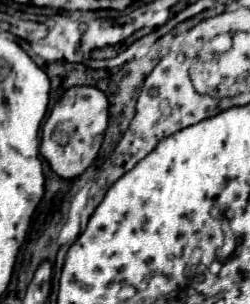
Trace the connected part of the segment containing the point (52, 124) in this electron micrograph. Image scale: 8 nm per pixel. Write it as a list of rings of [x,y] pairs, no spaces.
[[[72,87],[56,103],[42,127],[40,153],[50,163],[52,171],[62,179],[82,175],[100,151],[102,137],[108,125],[108,99],[96,87]]]

